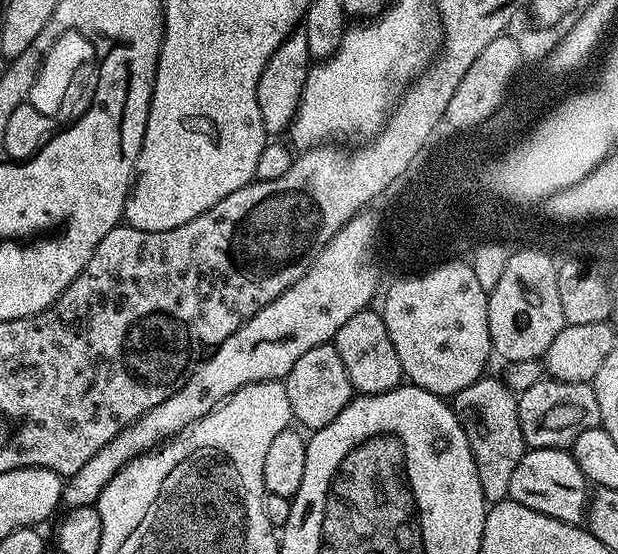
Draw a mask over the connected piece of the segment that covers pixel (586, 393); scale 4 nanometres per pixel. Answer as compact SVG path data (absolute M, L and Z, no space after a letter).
M545 378L519 393L516 405L518 426L522 428L522 438L528 448L568 450L571 449L574 438L582 434L582 430L601 427L598 400L591 383L562 382Z

